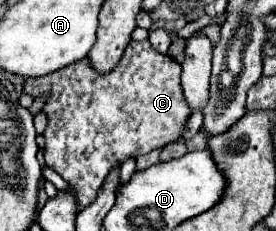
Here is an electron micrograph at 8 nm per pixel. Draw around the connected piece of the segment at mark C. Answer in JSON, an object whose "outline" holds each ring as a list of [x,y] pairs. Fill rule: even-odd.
{"outline":[[[130,41],[118,67],[108,75],[92,71],[88,59],[44,79],[26,79],[24,93],[44,99],[48,125],[44,159],[74,191],[78,207],[88,207],[108,173],[130,157],[180,141],[190,107],[180,85],[180,63],[162,55],[148,41]]]}

